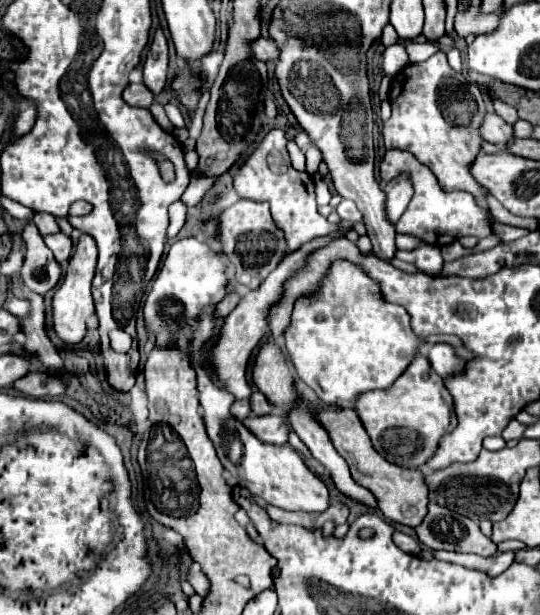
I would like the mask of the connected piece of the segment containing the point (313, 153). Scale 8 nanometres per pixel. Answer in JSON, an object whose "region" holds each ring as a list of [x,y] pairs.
{"region":[[[311,145],[305,153],[306,157],[306,172],[310,175],[313,175],[319,168],[319,165],[322,161],[320,151],[314,146]]]}

